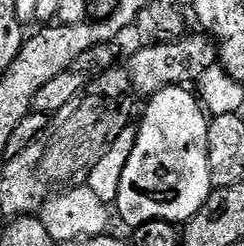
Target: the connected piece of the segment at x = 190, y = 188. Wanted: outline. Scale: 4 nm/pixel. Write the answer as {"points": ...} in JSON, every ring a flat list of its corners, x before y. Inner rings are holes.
{"points":[[166,86,146,99,147,111,137,122,133,154,121,175,117,209,131,228,149,220,188,222,211,195,207,155,208,115,187,86]]}

